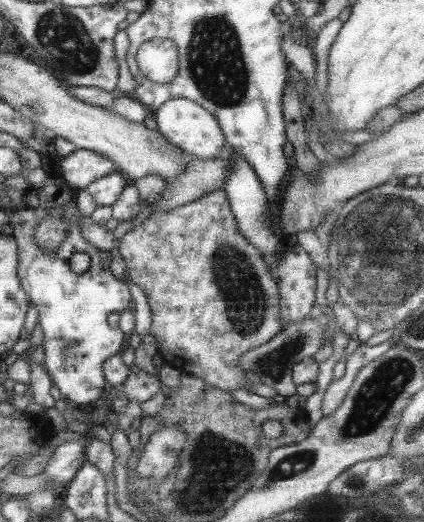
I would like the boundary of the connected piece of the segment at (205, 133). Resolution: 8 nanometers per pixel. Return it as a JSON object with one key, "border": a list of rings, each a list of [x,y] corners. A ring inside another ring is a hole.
{"border":[[[171,99],[155,112],[152,112],[151,115],[154,117],[158,132],[166,137],[172,145],[184,152],[188,152],[193,158],[200,161],[218,158],[221,148],[225,144],[224,135],[214,115],[206,112],[198,104],[194,104],[190,100]]]}

